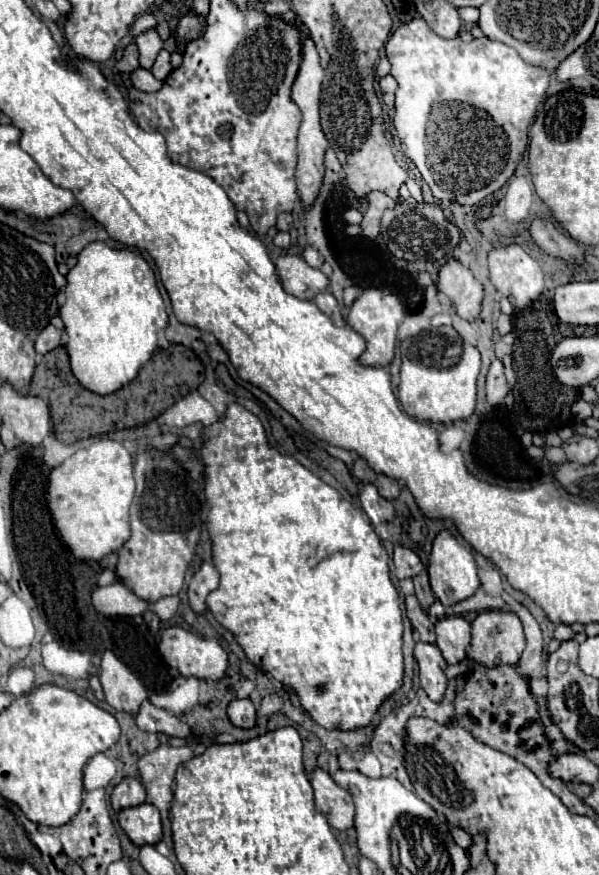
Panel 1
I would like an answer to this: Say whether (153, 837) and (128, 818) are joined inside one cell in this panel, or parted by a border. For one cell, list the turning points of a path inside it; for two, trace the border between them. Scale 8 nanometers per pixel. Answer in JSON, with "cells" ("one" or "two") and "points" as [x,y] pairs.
{"cells":"one","points":[[139,831]]}

